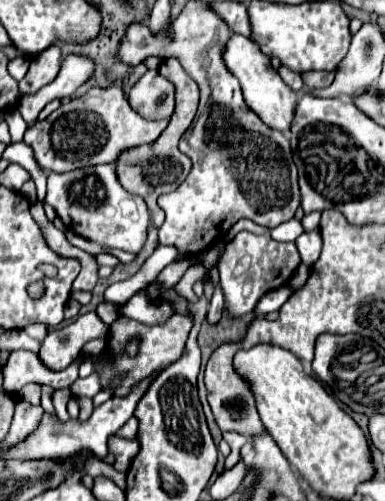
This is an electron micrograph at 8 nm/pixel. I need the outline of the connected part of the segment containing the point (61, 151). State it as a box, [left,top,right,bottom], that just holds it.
[27,87,169,173]

